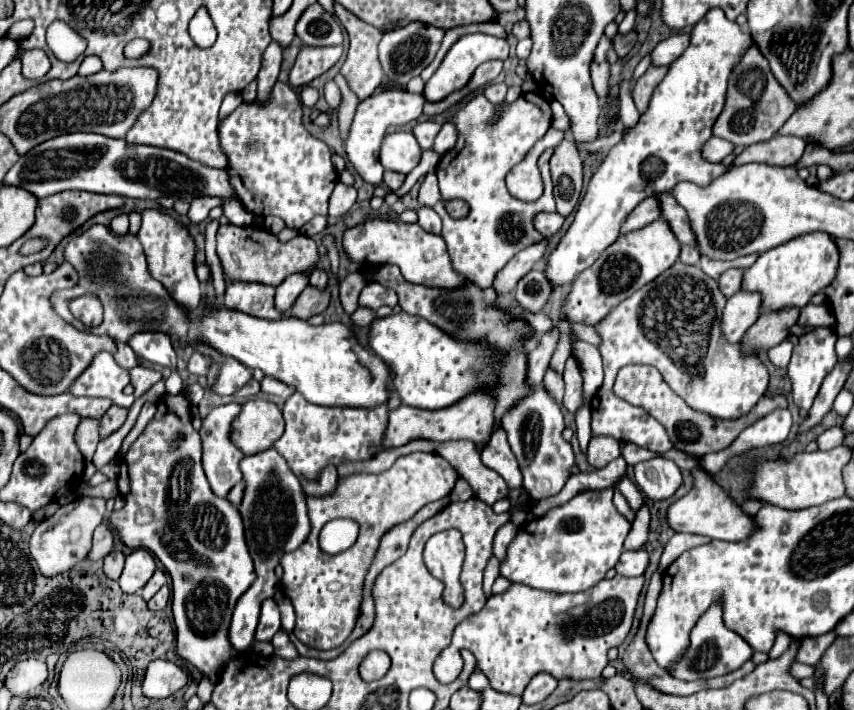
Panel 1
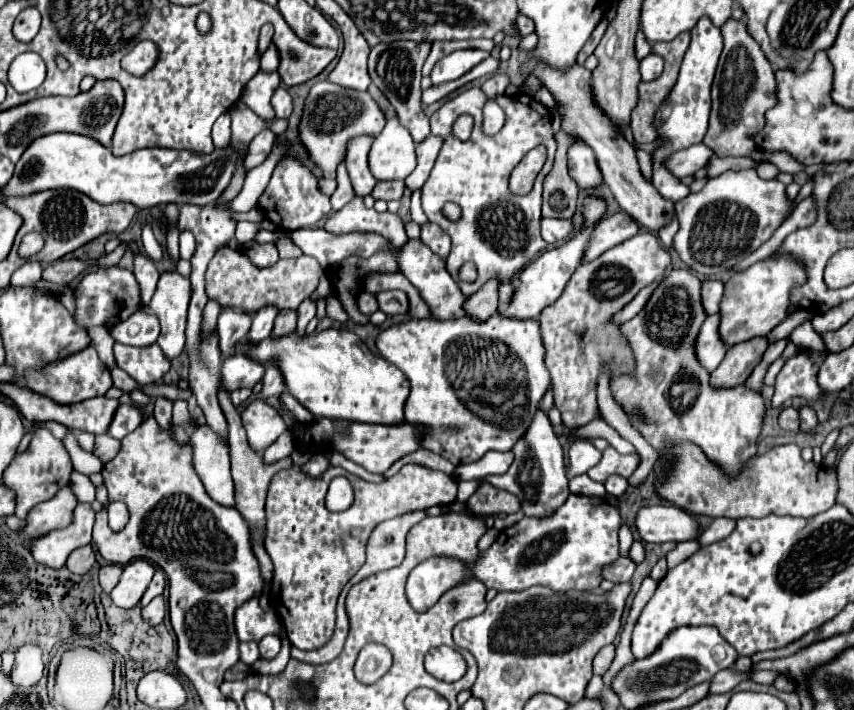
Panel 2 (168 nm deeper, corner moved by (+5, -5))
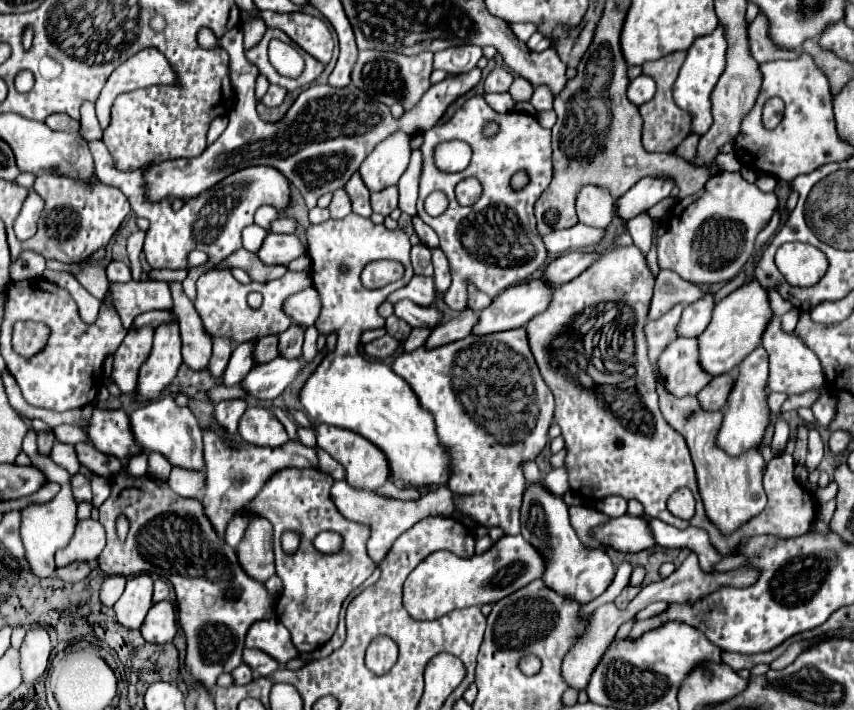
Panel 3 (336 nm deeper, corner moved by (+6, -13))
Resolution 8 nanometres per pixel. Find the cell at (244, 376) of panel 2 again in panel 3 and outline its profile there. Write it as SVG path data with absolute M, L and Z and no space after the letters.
M278 356L266 364L256 364L250 374L240 382L240 386L252 398L274 400L296 378L300 368L300 360L286 360Z

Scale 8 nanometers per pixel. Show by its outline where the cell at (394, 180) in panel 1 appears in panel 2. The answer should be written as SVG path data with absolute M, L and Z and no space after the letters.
M391 180L391 182L377 182L377 186L373 188L373 198L375 200L401 200L405 190L405 184L401 180Z

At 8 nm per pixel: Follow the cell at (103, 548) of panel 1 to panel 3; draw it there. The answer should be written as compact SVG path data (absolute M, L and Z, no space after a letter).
M72 562L72 564L64 566L64 568L58 568L58 570L56 570L56 576L62 578L64 582L80 582L80 580L88 578L90 570L92 570L92 568L90 568L90 564L86 564L86 562Z

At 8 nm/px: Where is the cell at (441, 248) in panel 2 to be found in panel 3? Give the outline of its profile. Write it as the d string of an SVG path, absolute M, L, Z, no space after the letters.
M442 248L432 250L432 264L434 264L434 284L438 292L446 292L450 286L450 270L446 262L446 254L442 254Z

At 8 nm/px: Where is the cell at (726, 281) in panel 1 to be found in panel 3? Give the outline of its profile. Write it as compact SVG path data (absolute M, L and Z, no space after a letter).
M706 292L700 300L688 304L682 314L682 322L678 324L678 334L680 336L698 336L706 326L710 324L710 314L714 310L714 294Z

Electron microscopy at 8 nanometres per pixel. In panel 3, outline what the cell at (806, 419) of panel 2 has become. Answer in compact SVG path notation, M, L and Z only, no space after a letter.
M812 426L810 436L808 436L808 456L806 456L806 466L808 470L814 470L824 456L824 442L820 438L820 432Z

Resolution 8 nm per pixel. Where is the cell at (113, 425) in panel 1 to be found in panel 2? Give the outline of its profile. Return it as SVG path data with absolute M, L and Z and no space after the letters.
M121 404L113 422L111 422L111 436L121 440L125 438L129 432L133 432L139 424L143 422L143 412L139 406L135 404Z

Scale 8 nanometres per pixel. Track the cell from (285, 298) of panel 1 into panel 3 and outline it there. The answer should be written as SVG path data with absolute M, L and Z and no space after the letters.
M242 342L234 348L228 368L224 372L224 386L236 386L254 366L254 342Z

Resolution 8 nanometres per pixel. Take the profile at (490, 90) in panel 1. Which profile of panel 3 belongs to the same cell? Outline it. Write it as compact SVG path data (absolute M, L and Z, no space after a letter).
M494 68L488 76L486 76L486 82L484 82L484 92L490 94L490 92L508 92L510 84L512 84L512 74L506 70L506 68Z

